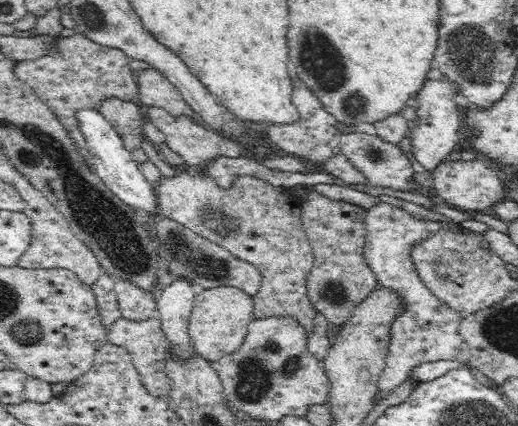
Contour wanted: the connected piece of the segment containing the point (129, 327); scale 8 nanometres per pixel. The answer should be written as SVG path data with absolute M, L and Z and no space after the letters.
M157 317L144 321L129 321L120 318L107 329L108 342L119 345L131 355L134 366L142 376L142 382L150 391L153 397L161 400L168 400L169 391L171 391L170 379L167 378L165 371L165 357L167 357L167 348L170 347L169 340L164 338L164 333L160 327L160 321Z

